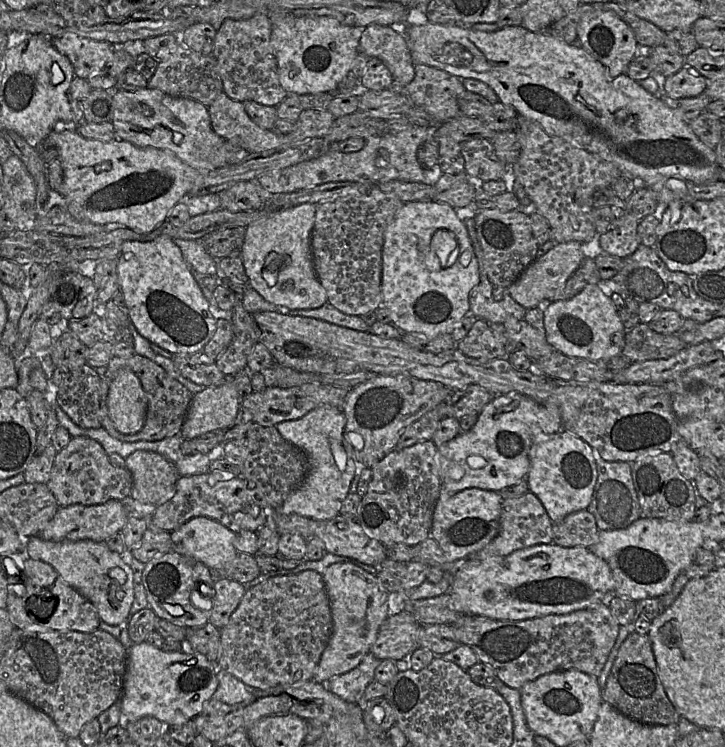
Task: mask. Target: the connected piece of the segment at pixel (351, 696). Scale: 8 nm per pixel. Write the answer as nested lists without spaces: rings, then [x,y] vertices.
[[[369,652],[354,669],[321,684],[343,700],[359,704],[366,687],[374,680],[374,672],[380,661]]]

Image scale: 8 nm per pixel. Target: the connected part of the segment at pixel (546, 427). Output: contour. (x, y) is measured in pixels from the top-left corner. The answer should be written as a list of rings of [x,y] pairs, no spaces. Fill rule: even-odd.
[[[518,393],[494,395],[478,414],[475,425],[467,433],[458,434],[454,439],[438,447],[439,475],[441,485],[455,491],[479,488],[500,492],[504,488],[526,479],[530,468],[529,452],[534,438],[539,435],[554,434],[562,430],[562,419],[558,407],[541,405],[529,397]],[[458,465],[463,469],[463,477],[458,481],[450,479],[451,467]]]

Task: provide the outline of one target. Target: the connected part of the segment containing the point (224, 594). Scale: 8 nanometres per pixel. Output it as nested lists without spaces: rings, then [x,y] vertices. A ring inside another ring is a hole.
[[[216,579],[213,588],[213,606],[209,622],[221,629],[228,623],[247,588],[239,582],[229,579]]]

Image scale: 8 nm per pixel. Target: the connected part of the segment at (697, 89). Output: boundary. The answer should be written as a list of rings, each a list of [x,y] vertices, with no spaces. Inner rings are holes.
[[[684,66],[675,74],[665,78],[664,89],[671,98],[690,98],[703,93],[707,80],[694,68]]]

